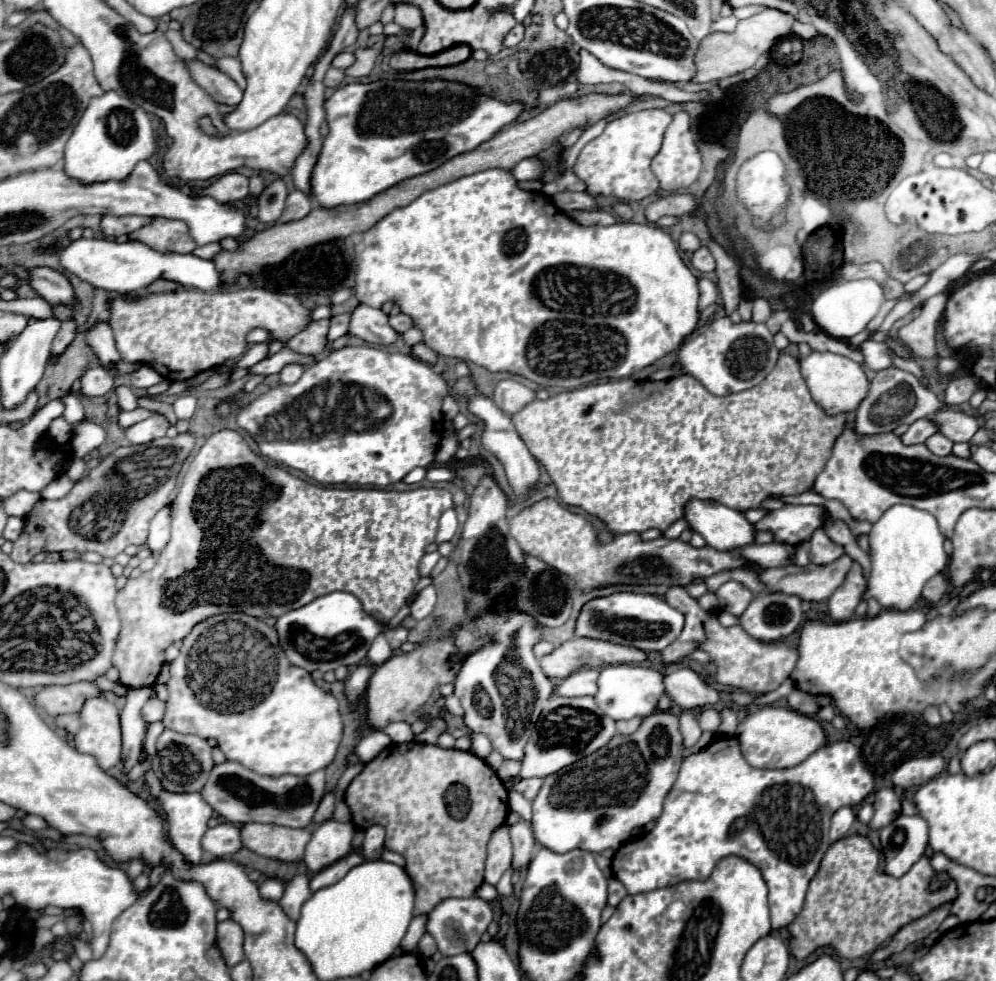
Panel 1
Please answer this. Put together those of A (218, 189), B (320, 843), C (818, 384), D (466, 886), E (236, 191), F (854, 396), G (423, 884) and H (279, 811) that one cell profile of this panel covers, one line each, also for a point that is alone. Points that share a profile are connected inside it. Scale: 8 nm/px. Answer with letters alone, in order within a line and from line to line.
A E
B
C F
D G
H

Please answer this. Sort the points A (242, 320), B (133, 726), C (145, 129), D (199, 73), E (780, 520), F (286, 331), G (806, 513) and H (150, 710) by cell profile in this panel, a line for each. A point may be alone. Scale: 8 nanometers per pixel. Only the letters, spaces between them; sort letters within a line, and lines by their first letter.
A F
B
C
D
E G
H

